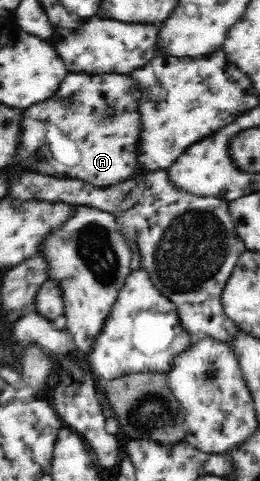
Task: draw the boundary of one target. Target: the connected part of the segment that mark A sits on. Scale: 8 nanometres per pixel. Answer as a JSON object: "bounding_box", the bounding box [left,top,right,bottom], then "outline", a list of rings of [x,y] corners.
{"bounding_box":[16,72,144,187],"outline":[[[69,72],[60,83],[58,90],[47,99],[32,105],[25,109],[23,131],[21,131],[21,141],[16,151],[16,160],[19,160],[27,171],[37,172],[38,174],[77,178],[95,187],[109,187],[113,184],[121,183],[129,179],[142,175],[144,171],[143,164],[140,162],[141,155],[141,131],[144,129],[143,120],[141,120],[140,100],[144,97],[144,90],[141,83],[133,78],[131,74],[118,74],[117,72],[98,73],[91,72]]]}

